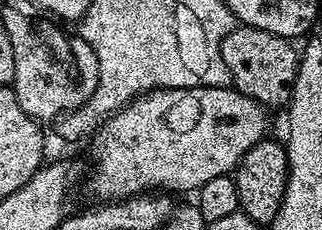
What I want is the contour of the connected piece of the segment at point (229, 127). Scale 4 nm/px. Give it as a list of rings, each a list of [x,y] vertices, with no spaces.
[[[200,85],[190,89],[151,89],[140,97],[134,97],[91,134],[93,178],[89,185],[97,196],[94,198],[101,203],[112,203],[150,191],[185,193],[188,189],[201,189],[203,183],[219,175],[232,174],[243,155],[247,155],[255,143],[266,140],[269,121],[265,113],[266,106],[243,96],[232,87]]]

